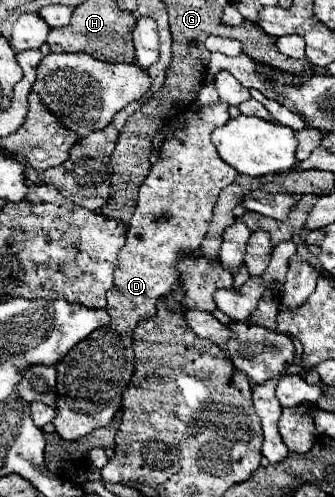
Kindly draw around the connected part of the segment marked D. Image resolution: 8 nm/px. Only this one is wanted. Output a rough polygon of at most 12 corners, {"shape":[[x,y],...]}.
{"shape":[[225,103],[187,115],[139,187],[111,321],[57,365],[53,425],[109,425],[135,371],[135,327],[181,279],[221,189]]}

